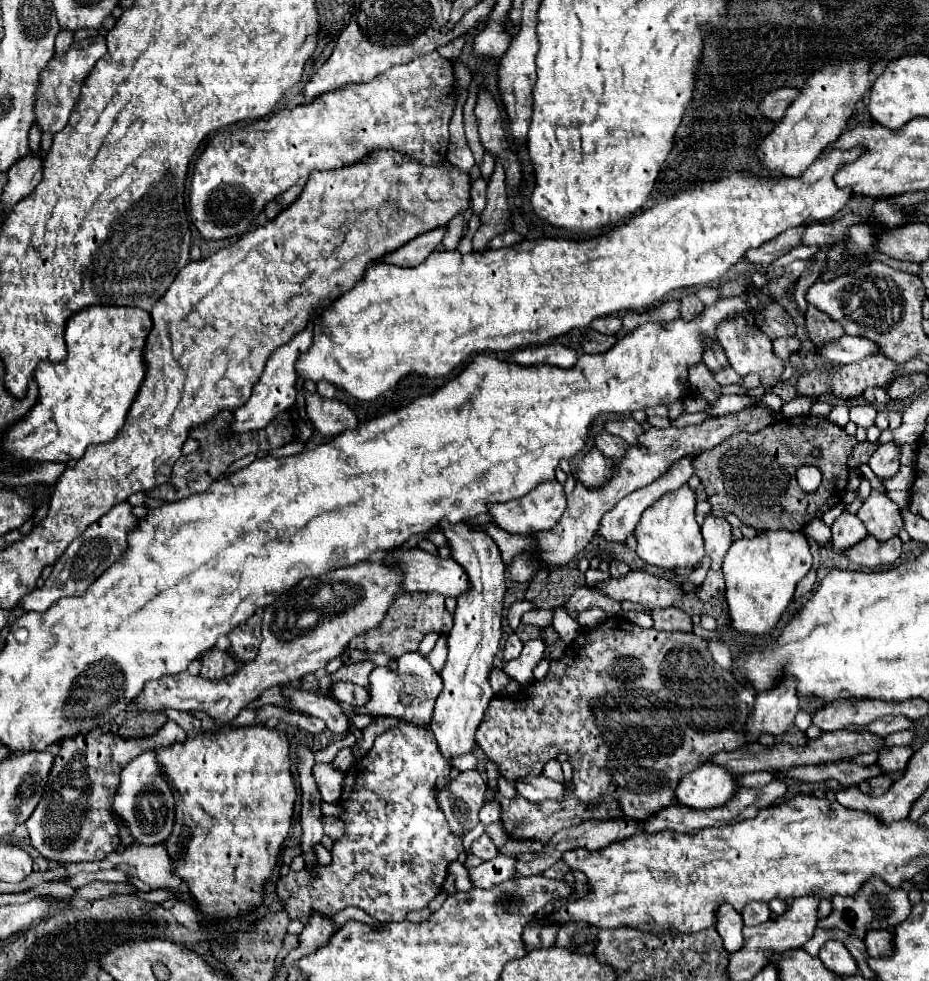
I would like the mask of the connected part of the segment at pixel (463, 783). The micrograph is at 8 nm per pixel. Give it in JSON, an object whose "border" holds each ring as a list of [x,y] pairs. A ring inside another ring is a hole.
{"border":[[[479,771],[459,773],[445,791],[435,789],[439,807],[443,809],[451,831],[459,837],[469,833],[479,823],[479,811],[485,805],[487,783]]]}

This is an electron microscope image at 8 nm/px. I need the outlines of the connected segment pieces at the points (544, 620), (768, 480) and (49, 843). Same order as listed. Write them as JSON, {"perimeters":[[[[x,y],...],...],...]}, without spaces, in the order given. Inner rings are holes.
{"perimeters":[[[[535,609],[524,613],[521,617],[521,623],[535,625],[541,628],[551,626],[552,621],[553,611],[551,609]]],[[[801,415],[793,419],[777,421],[757,433],[735,433],[727,437],[723,443],[719,443],[715,449],[703,451],[693,459],[695,475],[701,479],[709,503],[711,513],[715,517],[727,517],[727,513],[737,515],[743,523],[755,527],[755,529],[787,529],[787,531],[803,531],[805,525],[809,525],[815,519],[821,519],[825,511],[839,505],[847,491],[849,481],[849,469],[847,469],[847,457],[851,449],[857,445],[857,439],[853,435],[847,435],[845,429],[831,423],[829,419],[821,419],[815,415]],[[799,465],[815,465],[823,473],[823,483],[817,491],[805,493],[795,479],[795,471]]],[[[167,721],[155,735],[151,737],[139,737],[139,739],[123,739],[115,733],[101,733],[101,731],[91,731],[89,735],[81,735],[81,737],[73,737],[73,739],[63,739],[59,743],[59,753],[53,761],[51,773],[49,773],[49,781],[45,785],[45,793],[37,805],[37,809],[33,811],[33,815],[25,821],[27,829],[29,829],[29,839],[31,845],[49,861],[57,861],[57,863],[79,863],[79,861],[101,861],[105,859],[111,851],[115,851],[121,845],[119,839],[119,815],[111,809],[115,793],[119,789],[119,773],[121,769],[135,759],[137,755],[141,755],[147,749],[153,747],[169,747],[175,741],[185,741],[187,733],[173,721]]]]}

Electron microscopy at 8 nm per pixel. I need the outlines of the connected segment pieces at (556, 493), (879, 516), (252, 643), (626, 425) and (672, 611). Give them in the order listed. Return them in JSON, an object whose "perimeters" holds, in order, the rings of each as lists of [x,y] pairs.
{"perimeters":[[[[555,479],[539,485],[535,491],[521,499],[513,499],[501,505],[491,505],[495,525],[509,533],[535,533],[553,529],[565,511],[563,485]]],[[[871,491],[863,507],[859,509],[857,517],[865,523],[869,535],[877,537],[879,541],[887,541],[895,537],[903,527],[903,519],[897,503],[893,503],[885,493],[877,493],[877,491]]],[[[231,631],[229,641],[233,647],[233,653],[241,661],[251,661],[257,655],[259,649],[259,631]]],[[[625,417],[625,419],[617,419],[617,421],[609,421],[605,425],[605,429],[621,439],[625,439],[629,445],[637,445],[639,443],[639,435],[643,433],[643,427],[633,419],[633,417]]],[[[677,607],[655,609],[651,615],[653,615],[653,621],[655,621],[653,627],[659,629],[659,631],[693,631],[691,617]]]]}

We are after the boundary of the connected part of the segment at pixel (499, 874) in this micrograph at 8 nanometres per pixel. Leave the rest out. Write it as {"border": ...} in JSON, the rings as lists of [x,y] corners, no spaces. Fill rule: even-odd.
{"border":[[[499,853],[495,859],[483,861],[479,867],[469,869],[469,875],[475,887],[491,889],[493,885],[499,885],[515,877],[515,857],[507,857]]]}

